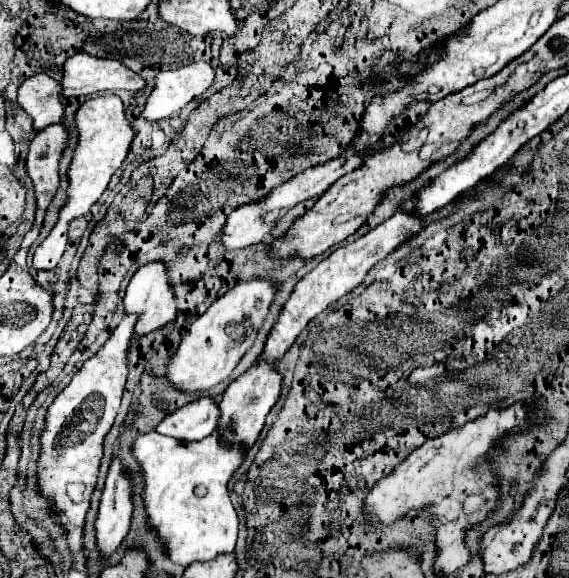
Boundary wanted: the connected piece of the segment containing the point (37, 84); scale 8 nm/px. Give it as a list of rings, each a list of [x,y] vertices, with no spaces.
[[[46,73],[26,79],[18,89],[18,105],[32,115],[32,129],[40,133],[52,123],[60,123],[64,107],[60,103],[60,83]]]

